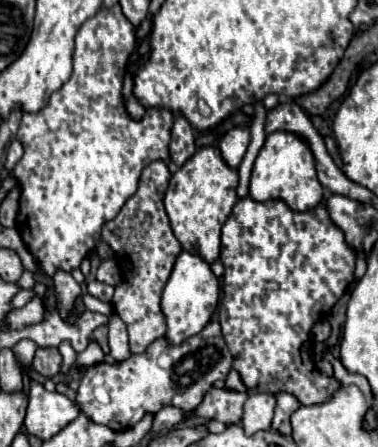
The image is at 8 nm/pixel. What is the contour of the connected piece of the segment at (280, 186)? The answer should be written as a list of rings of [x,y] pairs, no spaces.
[[[288,131],[270,133],[254,161],[250,197],[254,197],[254,201],[272,201],[274,197],[282,197],[282,201],[286,201],[290,209],[298,211],[306,211],[318,205],[324,197],[324,187],[318,183],[316,161],[310,145],[302,137]]]

